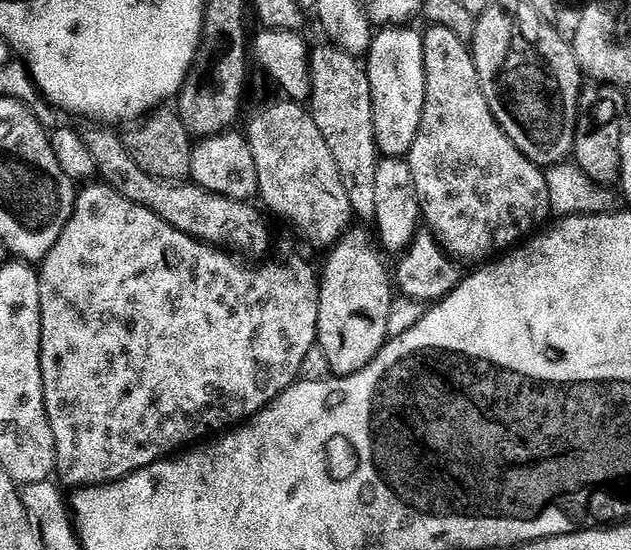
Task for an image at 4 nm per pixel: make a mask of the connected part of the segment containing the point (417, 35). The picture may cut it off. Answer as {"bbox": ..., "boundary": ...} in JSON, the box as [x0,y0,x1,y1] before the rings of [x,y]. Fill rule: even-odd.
{"bbox":[366,25,424,158],"boundary":[[[407,25],[393,26],[379,31],[366,55],[369,67],[388,66],[388,83],[374,90],[376,104],[376,145],[381,155],[404,158],[418,136],[424,111],[424,61],[422,60],[423,33],[408,30]]]}

